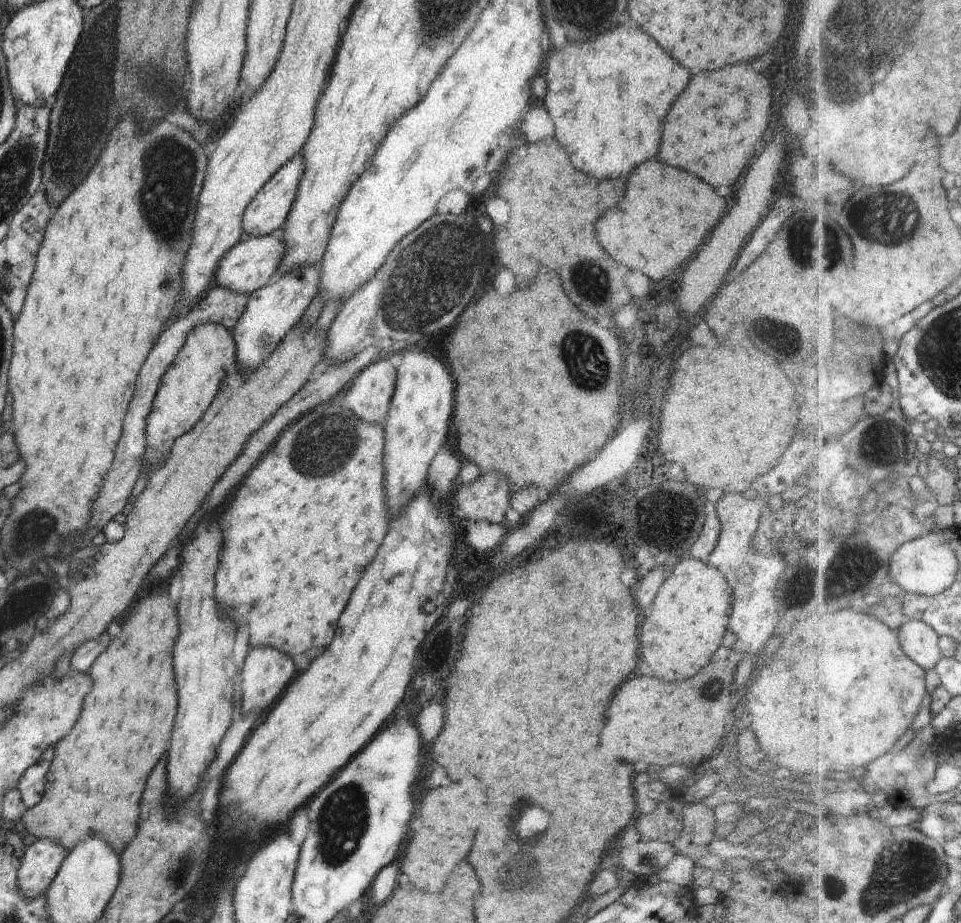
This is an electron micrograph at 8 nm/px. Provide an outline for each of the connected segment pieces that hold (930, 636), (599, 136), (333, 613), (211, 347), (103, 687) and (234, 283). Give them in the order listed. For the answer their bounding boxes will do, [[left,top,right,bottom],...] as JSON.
[[900,620,942,668],[543,26,690,178],[214,391,388,657],[141,324,237,472],[22,583,178,855],[215,232,285,294]]

